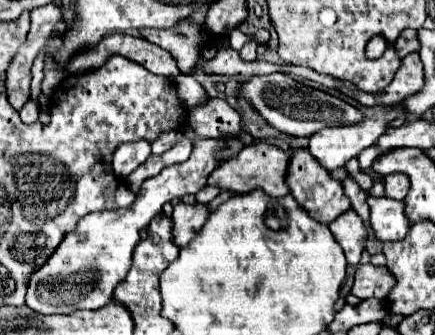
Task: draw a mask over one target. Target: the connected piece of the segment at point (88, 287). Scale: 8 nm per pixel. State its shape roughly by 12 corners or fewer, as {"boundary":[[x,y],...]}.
{"boundary":[[237,136],[193,140],[187,162],[141,184],[129,210],[79,220],[31,276],[39,314],[97,310],[131,266],[139,230],[197,194]]}

